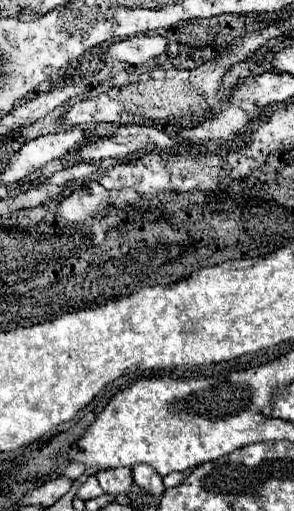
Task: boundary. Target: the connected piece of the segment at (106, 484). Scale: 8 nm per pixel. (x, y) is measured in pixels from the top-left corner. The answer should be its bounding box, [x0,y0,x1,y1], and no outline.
[96,469,132,495]

